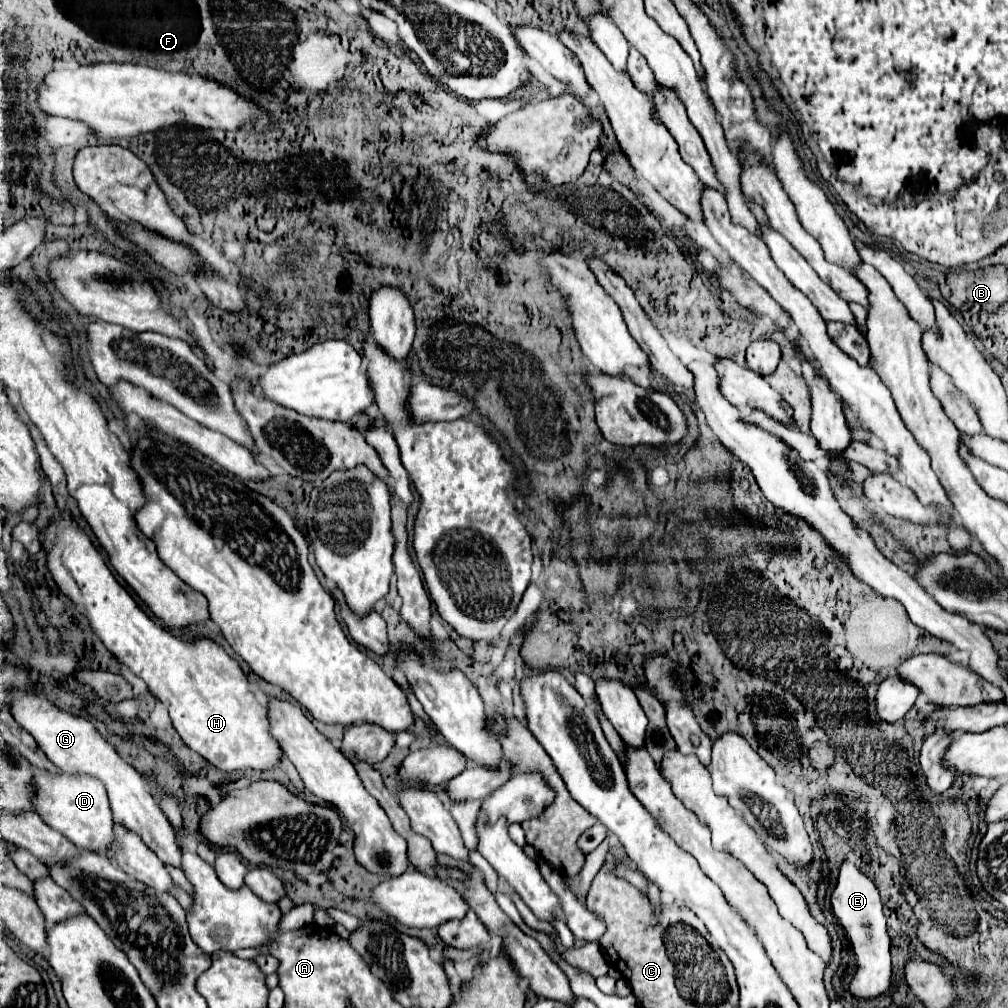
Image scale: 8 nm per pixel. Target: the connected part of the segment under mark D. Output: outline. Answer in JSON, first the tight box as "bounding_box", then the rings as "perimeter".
{"bounding_box":[34,770,116,854],"perimeter":[[[40,770],[40,774],[36,776],[36,784],[38,784],[40,792],[36,792],[34,806],[36,806],[36,812],[40,814],[40,818],[48,826],[62,832],[76,848],[82,848],[82,850],[106,854],[114,846],[114,842],[116,842],[114,818],[112,818],[112,810],[108,806],[106,790],[98,780],[76,776],[76,774],[52,776],[52,774]]]}

